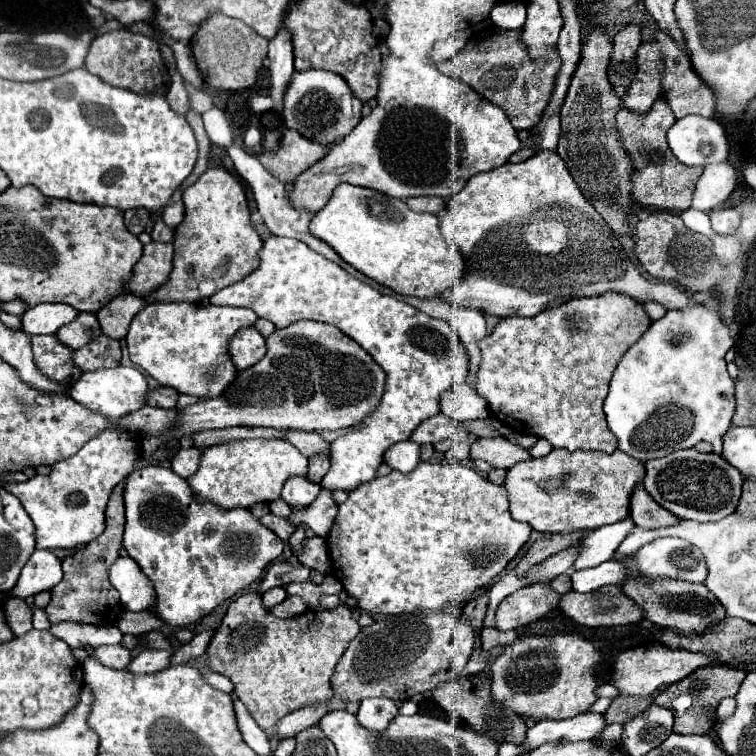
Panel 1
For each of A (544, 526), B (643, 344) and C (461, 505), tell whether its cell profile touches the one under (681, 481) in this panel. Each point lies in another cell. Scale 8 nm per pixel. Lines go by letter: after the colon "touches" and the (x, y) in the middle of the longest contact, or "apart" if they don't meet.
A: touches (644, 473)
B: touches (668, 454)
C: apart

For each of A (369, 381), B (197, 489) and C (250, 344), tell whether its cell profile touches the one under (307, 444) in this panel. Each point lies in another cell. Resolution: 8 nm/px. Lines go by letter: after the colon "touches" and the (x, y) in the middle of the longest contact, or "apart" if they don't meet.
A: touches (302, 430)
B: touches (296, 447)
C: apart

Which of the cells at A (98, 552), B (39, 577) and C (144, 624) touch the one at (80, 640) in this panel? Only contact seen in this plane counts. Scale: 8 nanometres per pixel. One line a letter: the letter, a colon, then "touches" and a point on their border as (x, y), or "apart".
A: touches (83, 622)
B: apart
C: touches (119, 628)

